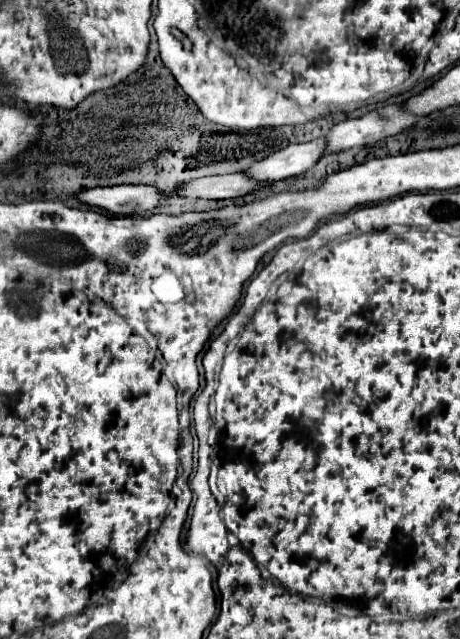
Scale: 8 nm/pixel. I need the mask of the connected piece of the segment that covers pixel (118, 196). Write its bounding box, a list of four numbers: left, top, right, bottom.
[78,185,166,215]

